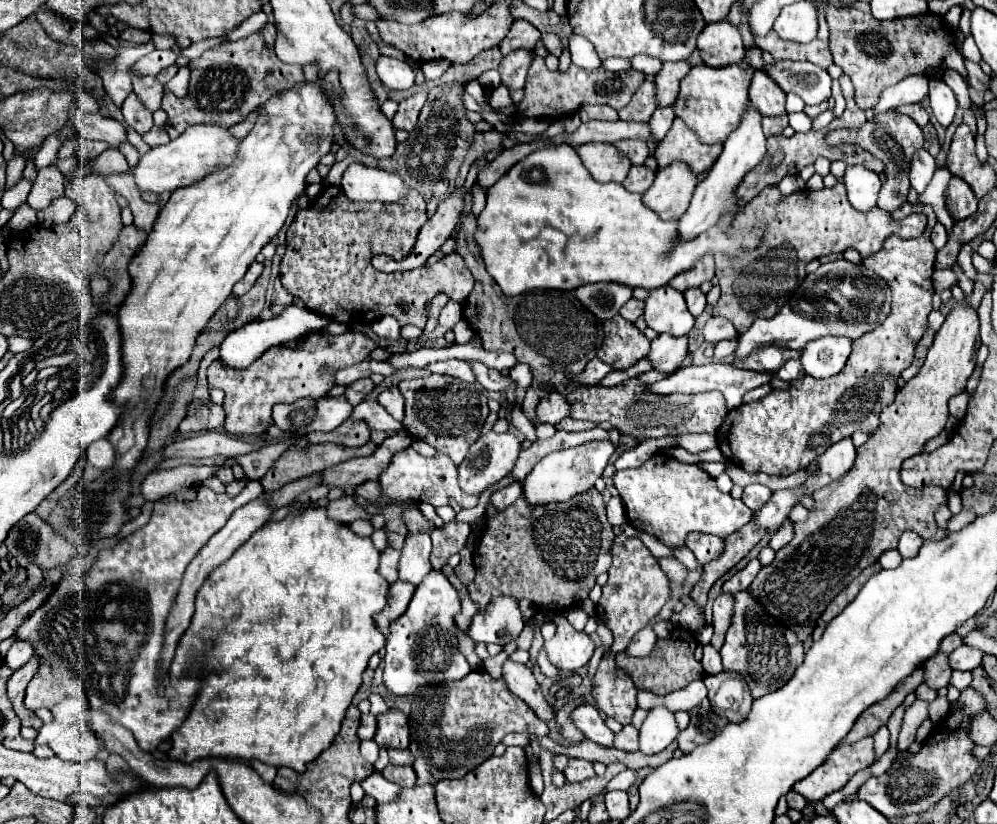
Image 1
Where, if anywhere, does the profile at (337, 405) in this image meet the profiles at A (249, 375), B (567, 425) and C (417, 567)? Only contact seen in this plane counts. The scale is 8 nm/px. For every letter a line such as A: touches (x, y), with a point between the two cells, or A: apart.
A: touches (292, 402)
B: apart
C: apart

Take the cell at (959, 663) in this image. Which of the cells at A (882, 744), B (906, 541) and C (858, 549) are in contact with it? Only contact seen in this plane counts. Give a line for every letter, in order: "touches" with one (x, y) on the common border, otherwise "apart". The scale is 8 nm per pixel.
A: apart
B: apart
C: apart

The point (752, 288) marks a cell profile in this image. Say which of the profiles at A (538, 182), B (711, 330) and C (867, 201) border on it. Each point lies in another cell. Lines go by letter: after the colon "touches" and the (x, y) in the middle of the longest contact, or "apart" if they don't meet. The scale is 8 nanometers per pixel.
A: touches (749, 251)
B: touches (728, 321)
C: touches (850, 202)

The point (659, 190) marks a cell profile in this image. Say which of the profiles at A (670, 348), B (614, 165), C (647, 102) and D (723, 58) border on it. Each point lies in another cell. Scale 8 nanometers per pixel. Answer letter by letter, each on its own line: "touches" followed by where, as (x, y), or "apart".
A: apart
B: apart
C: apart
D: apart

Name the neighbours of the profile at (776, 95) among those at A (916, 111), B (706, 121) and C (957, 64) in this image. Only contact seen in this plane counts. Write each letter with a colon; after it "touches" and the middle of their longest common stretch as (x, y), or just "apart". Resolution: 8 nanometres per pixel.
A: apart
B: touches (749, 85)
C: apart

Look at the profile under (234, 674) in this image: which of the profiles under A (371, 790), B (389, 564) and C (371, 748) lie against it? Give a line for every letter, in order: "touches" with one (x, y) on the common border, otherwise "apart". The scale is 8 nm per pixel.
A: apart
B: touches (380, 572)
C: apart

